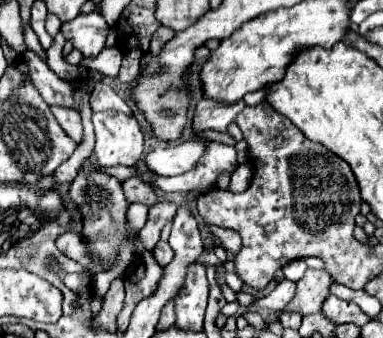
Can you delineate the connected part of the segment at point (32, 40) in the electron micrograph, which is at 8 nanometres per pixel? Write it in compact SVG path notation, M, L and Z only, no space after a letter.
M25 22L23 23L23 34L27 48L35 52L46 62L46 51L42 48L37 35L34 33L31 26Z

